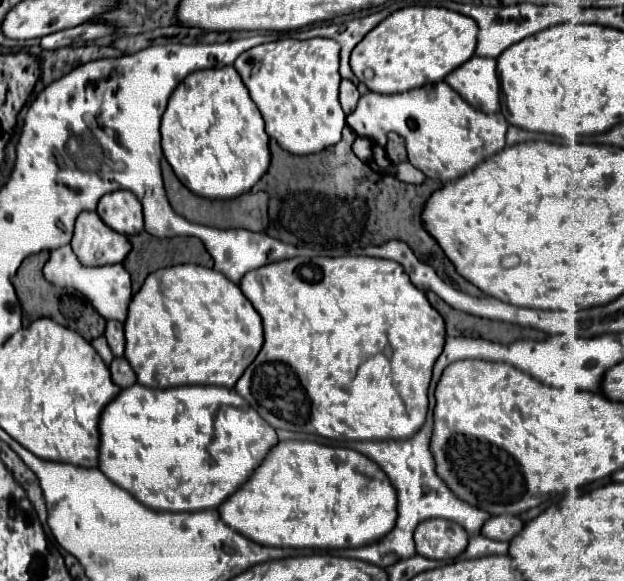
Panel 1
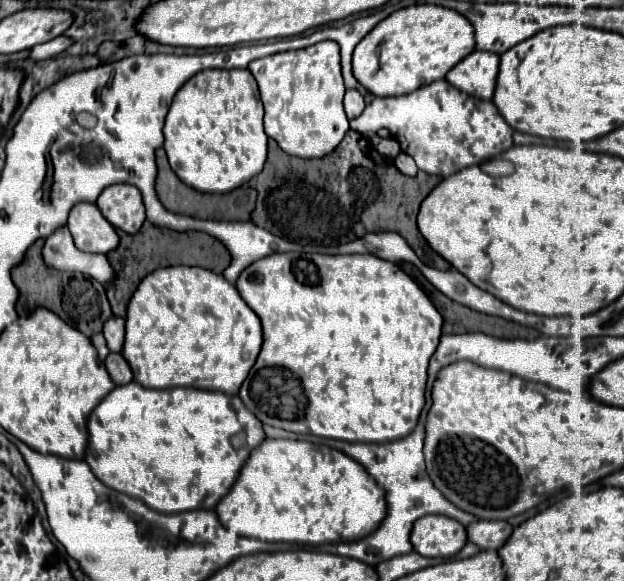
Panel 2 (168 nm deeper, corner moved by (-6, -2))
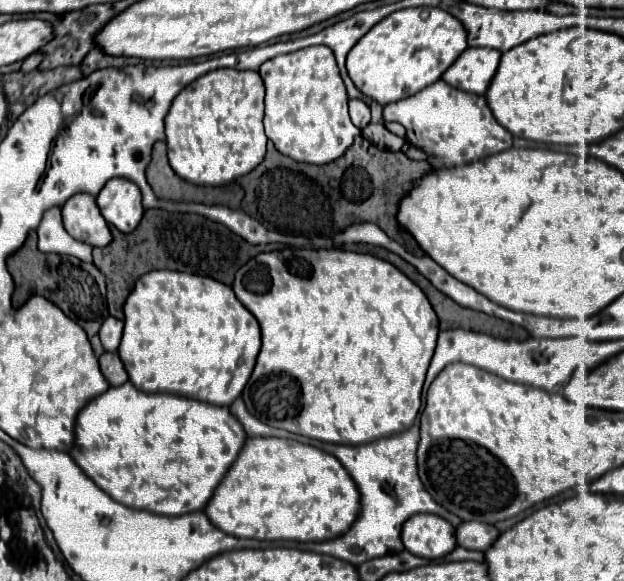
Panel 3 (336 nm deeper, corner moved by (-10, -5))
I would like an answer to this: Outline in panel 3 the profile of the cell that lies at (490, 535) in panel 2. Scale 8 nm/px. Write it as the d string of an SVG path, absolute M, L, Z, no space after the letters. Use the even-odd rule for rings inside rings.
M462 522L456 528L458 546L468 548L468 550L486 552L498 540L498 536L500 536L500 530L484 522Z

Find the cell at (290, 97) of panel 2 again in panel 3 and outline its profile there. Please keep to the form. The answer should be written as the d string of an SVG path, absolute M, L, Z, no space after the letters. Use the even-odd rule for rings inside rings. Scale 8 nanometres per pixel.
M326 46L276 56L266 60L258 72L266 86L266 136L284 156L308 164L328 164L340 158L360 134L348 116L348 94L334 54Z

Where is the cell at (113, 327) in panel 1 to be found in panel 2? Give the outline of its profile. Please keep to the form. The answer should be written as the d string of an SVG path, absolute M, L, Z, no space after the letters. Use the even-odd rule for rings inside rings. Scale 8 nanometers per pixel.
M110 317L104 323L104 337L106 337L106 345L110 351L120 353L122 345L124 345L124 319L122 317Z

